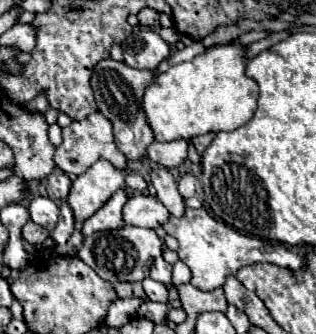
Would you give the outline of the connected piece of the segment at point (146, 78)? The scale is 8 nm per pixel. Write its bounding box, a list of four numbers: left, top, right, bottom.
[91,59,155,161]

